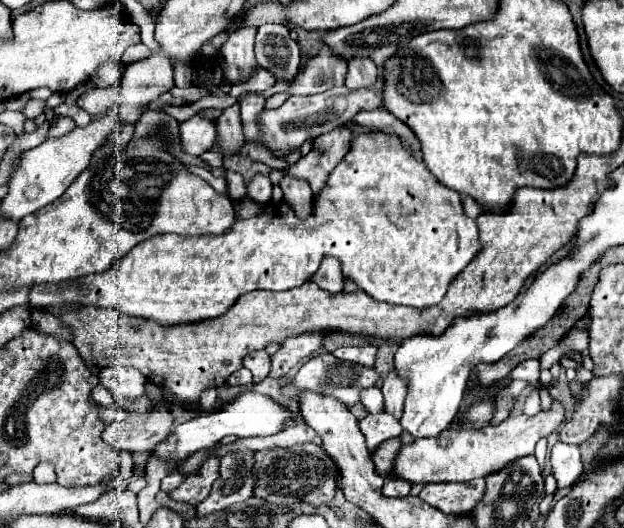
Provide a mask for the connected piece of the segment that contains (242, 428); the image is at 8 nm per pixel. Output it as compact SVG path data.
M244 392L240 394L234 402L228 402L224 408L220 408L218 412L214 410L212 414L202 414L190 422L184 422L180 426L176 426L174 434L170 434L162 444L156 446L156 456L158 458L168 458L168 460L176 460L176 464L180 460L184 460L186 456L190 456L192 452L198 452L202 448L210 448L214 444L218 444L224 436L236 436L236 438L248 438L248 436L272 436L278 434L282 428L286 428L290 422L294 422L294 426L302 426L302 416L290 412L286 406L282 406L280 402L274 402L270 396L258 394L258 392Z

